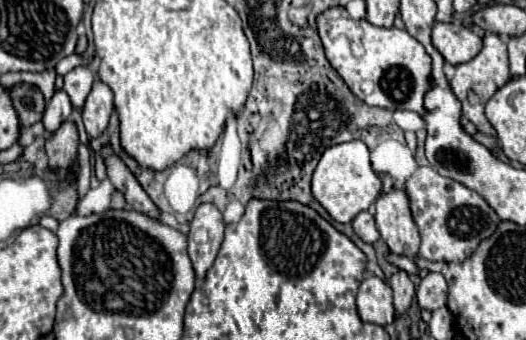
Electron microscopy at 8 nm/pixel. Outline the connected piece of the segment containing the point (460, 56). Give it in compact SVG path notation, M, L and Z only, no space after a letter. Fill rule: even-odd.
M435 22L433 26L433 46L443 54L443 58L457 66L469 62L481 52L481 36L477 36L469 26Z

